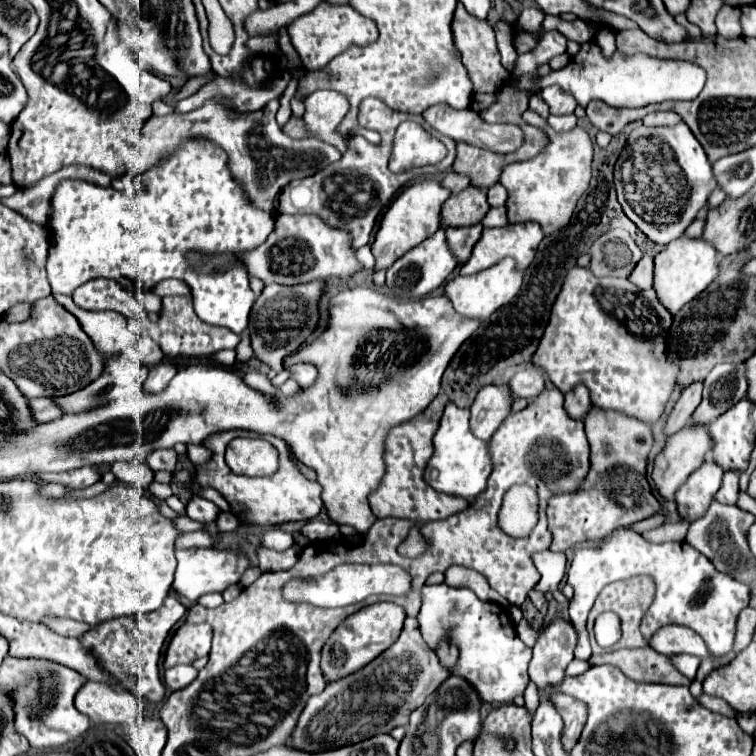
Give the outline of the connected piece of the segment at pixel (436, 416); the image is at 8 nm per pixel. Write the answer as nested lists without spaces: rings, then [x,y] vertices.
[[[440,393],[420,415],[392,427],[384,439],[384,463],[386,463],[386,471],[382,477],[382,483],[378,485],[376,491],[370,493],[370,509],[378,519],[384,517],[396,517],[396,519],[408,519],[414,523],[414,527],[410,527],[410,533],[404,541],[404,545],[400,547],[400,553],[406,557],[412,555],[420,555],[422,546],[424,551],[428,547],[428,543],[420,533],[420,527],[430,523],[430,521],[438,521],[438,519],[446,519],[458,511],[464,511],[468,507],[468,502],[462,497],[456,495],[446,495],[446,493],[438,493],[434,491],[426,479],[424,479],[424,471],[428,465],[428,459],[434,453],[434,445],[432,445],[432,437],[438,431],[442,413],[444,413],[444,405],[448,403],[448,395]]]

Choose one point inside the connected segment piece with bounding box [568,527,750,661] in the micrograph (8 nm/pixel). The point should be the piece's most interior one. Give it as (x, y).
(690, 591)

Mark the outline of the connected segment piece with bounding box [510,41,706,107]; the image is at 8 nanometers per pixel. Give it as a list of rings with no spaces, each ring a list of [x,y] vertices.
[[[590,41],[584,43],[580,53],[572,57],[574,63],[568,63],[564,69],[552,71],[546,77],[540,77],[536,73],[527,73],[522,77],[512,77],[514,85],[520,89],[530,92],[531,86],[536,83],[540,89],[558,85],[564,93],[570,93],[580,107],[586,107],[590,101],[598,99],[608,103],[610,107],[644,107],[648,103],[662,103],[662,101],[690,101],[694,99],[704,83],[706,83],[706,73],[702,67],[688,63],[688,61],[662,61],[662,59],[652,59],[646,57],[644,53],[638,55],[622,55],[614,53],[610,59],[606,59],[600,53],[600,47]]]

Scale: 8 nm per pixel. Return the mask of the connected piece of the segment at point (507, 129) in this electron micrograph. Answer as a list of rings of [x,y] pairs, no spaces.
[[[432,105],[422,115],[432,129],[436,129],[446,137],[452,137],[454,141],[466,141],[494,153],[510,153],[518,149],[518,145],[522,145],[522,129],[518,129],[516,125],[490,125],[478,121],[478,113],[472,109],[452,109],[448,105]]]

